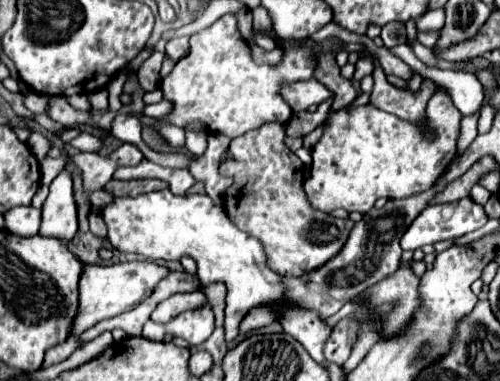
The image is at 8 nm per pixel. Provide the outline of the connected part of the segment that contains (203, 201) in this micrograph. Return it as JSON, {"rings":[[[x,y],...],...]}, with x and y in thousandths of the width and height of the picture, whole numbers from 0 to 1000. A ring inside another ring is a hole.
{"rings":[[[318,496],[274,517],[230,517],[202,549],[202,570],[214,591],[214,627],[226,654],[242,664],[278,664],[294,680],[362,680],[366,669],[390,669],[402,753],[418,738],[446,738],[454,748],[450,785],[450,895],[462,900],[474,885],[478,843],[490,822],[518,795],[546,795],[566,774],[562,727],[530,696],[530,664],[522,638],[478,606],[450,549],[418,512],[350,512],[342,496]]]}

